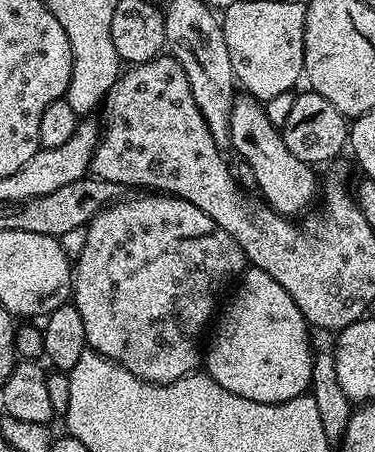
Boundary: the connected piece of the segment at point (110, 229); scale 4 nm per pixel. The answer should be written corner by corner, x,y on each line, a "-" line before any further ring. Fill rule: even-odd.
146,192
143,195
143,198
128,199
129,197
127,197
125,200
119,200
111,206
104,207
90,221
89,226
85,227
87,239
84,242
83,250
76,255
76,261
72,266
72,304
76,308
76,312
80,312
80,320
84,320
84,336
89,349
128,368
128,372
132,372
140,380
154,382
158,386
166,386
170,382
187,378
199,369
204,358
202,329
205,328
206,321
210,317
212,317
211,319
215,317
214,305
217,304
222,289
226,285
229,287
242,271
247,269
248,263
246,253
240,248
240,244
236,244
236,240
232,236
228,236
228,232
221,230
212,220
212,216
204,216
204,212
200,212
200,208
188,204
188,200
161,192

